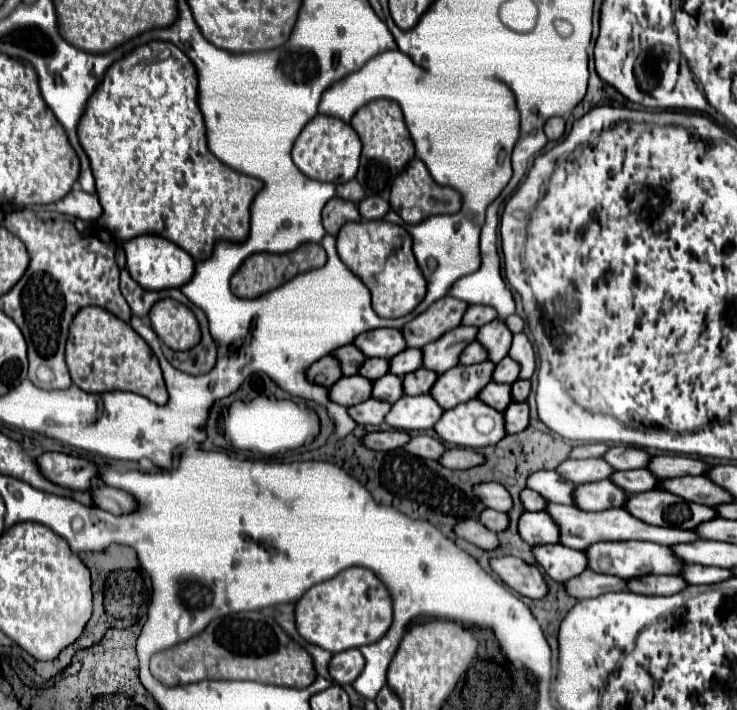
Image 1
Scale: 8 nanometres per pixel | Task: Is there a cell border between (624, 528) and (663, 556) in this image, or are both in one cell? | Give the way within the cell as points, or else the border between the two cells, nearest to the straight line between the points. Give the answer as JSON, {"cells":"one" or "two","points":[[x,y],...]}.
{"cells":"two","points":[[585,552],[594,544],[601,544],[602,542],[609,541],[646,541],[658,543],[659,545],[664,545],[667,547],[672,547]]}

